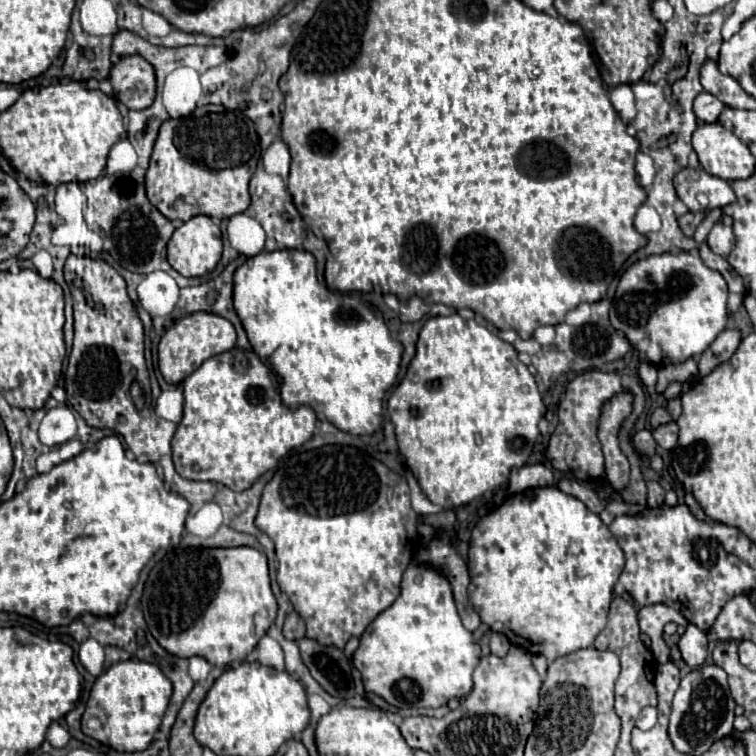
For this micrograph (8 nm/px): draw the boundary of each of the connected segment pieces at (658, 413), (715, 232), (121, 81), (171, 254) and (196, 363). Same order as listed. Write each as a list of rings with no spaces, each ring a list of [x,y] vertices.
[[[654,409],[654,413],[650,415],[650,425],[652,425],[652,429],[656,429],[656,427],[660,427],[660,425],[666,425],[666,423],[670,423],[672,421],[672,417],[670,417],[670,413],[666,411],[666,409]]]
[[[716,223],[712,227],[712,231],[708,233],[708,247],[722,257],[728,257],[730,251],[734,249],[734,235],[732,235],[732,227],[724,225],[724,223]]]
[[[122,57],[110,71],[110,83],[116,101],[128,109],[146,109],[156,95],[156,77],[152,65],[138,57]]]
[[[196,215],[182,223],[168,241],[168,263],[184,277],[202,277],[210,273],[222,257],[222,233],[220,227],[206,215]]]
[[[198,311],[194,315],[182,317],[174,327],[170,327],[158,345],[158,367],[166,383],[178,385],[182,379],[186,379],[190,373],[194,373],[206,359],[224,353],[236,345],[236,331],[234,325],[228,319],[222,319],[214,313]]]

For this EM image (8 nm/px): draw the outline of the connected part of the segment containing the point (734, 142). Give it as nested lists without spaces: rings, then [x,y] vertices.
[[[700,123],[692,135],[692,147],[698,153],[700,165],[706,173],[716,175],[726,181],[748,179],[754,173],[754,157],[746,143],[742,143],[732,131],[724,129],[720,123]]]

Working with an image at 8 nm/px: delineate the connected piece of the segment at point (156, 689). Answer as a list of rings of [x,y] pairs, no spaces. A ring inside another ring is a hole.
[[[138,659],[114,663],[94,681],[86,711],[82,715],[82,733],[94,737],[96,741],[116,751],[128,751],[128,753],[144,751],[152,743],[160,727],[170,695],[172,695],[172,683],[160,671],[160,667]],[[88,719],[100,719],[102,727],[90,729]]]

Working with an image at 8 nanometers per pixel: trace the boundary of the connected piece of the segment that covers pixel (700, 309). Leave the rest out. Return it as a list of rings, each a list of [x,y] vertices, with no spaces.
[[[692,253],[648,255],[624,271],[612,301],[610,323],[614,329],[626,335],[626,339],[634,345],[642,361],[648,361],[652,365],[682,363],[688,357],[702,355],[708,349],[708,345],[716,339],[716,335],[726,329],[728,321],[726,299],[728,287],[724,277],[718,271],[708,269],[698,255]]]

